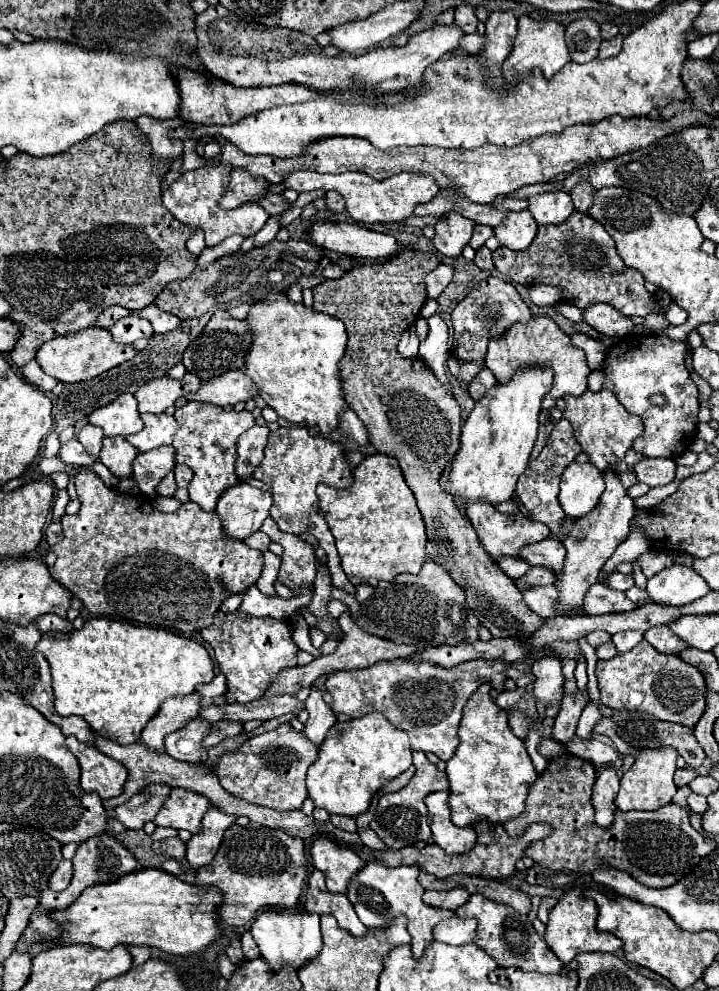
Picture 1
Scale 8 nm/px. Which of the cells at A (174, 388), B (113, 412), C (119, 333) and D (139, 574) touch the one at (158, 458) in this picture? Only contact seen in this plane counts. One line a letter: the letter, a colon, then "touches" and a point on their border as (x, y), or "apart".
A: apart
B: apart
C: apart
D: touches (144, 495)

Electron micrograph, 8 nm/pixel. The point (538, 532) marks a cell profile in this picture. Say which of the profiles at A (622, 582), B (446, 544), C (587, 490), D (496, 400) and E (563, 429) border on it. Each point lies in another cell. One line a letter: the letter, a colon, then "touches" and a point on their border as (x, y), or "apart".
A: apart
B: touches (478, 539)
C: apart
D: touches (481, 501)
E: touches (543, 523)

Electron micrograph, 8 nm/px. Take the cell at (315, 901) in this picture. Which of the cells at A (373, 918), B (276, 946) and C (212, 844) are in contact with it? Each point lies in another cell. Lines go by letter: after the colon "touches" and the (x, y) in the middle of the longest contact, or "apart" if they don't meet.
A: touches (355, 912)
B: touches (312, 913)
C: apart

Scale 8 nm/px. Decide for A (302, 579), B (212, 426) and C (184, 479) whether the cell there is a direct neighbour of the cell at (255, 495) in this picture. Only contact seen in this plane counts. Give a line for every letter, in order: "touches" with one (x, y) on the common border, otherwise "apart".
A: touches (262, 522)
B: touches (223, 492)
C: apart

